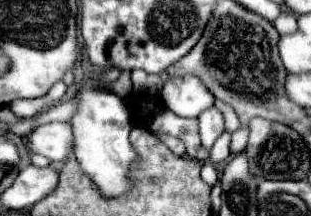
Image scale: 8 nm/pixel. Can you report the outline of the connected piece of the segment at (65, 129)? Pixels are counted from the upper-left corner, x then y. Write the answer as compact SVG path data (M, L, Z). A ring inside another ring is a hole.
M46 123L34 129L28 137L28 145L32 153L46 155L54 163L64 161L74 149L74 133L72 123Z

